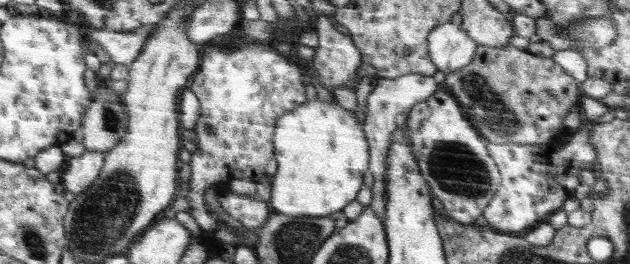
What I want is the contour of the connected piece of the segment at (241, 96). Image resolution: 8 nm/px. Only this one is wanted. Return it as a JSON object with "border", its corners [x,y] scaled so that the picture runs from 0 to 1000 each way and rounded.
{"border":[[[363,155],[324,189],[316,277],[298,330],[317,394],[317,443],[308,489],[313,561],[300,614],[298,769],[305,792],[300,807],[317,867],[338,875],[344,867],[343,822],[325,777],[325,716],[348,686],[363,693],[389,670],[405,682],[422,670],[432,686],[441,640],[433,538],[437,466],[487,375],[475,254],[440,193],[421,186],[411,163]]]}

